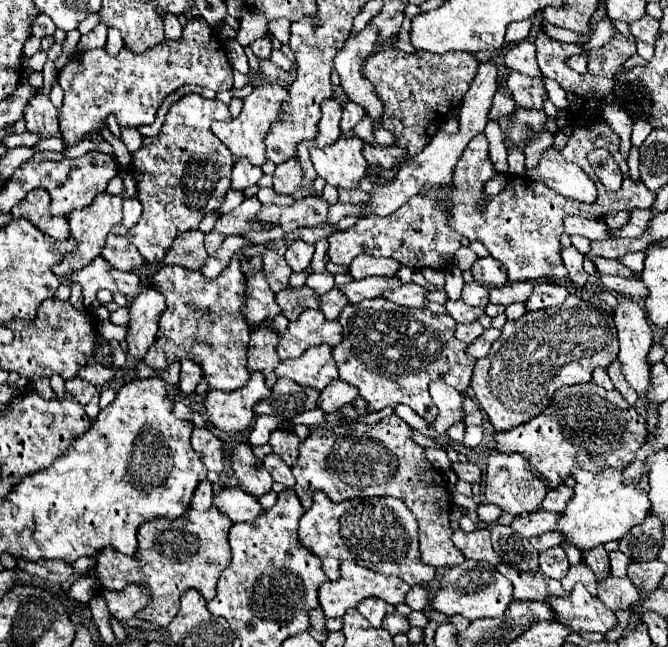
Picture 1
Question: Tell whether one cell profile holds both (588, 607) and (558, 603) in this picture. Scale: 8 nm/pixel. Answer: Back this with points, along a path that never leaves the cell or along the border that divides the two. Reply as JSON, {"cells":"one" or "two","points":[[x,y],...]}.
{"cells":"one","points":[[578,610]]}

